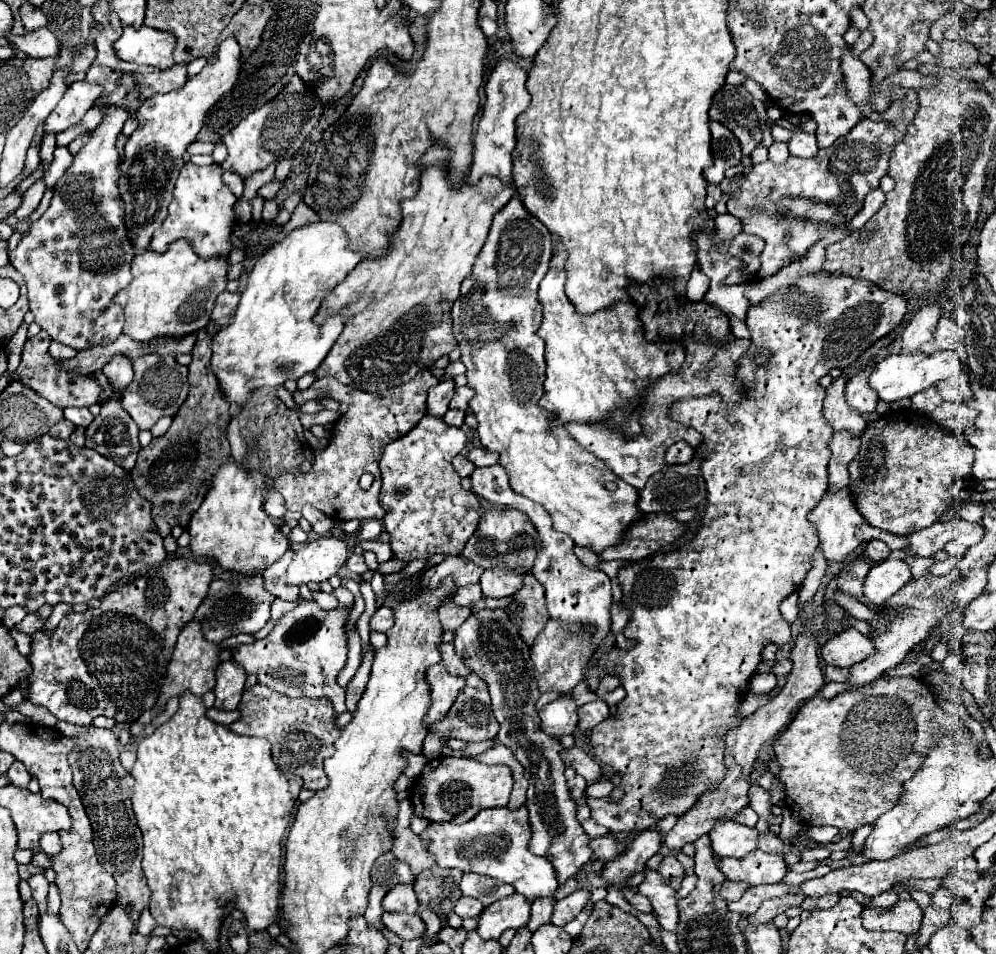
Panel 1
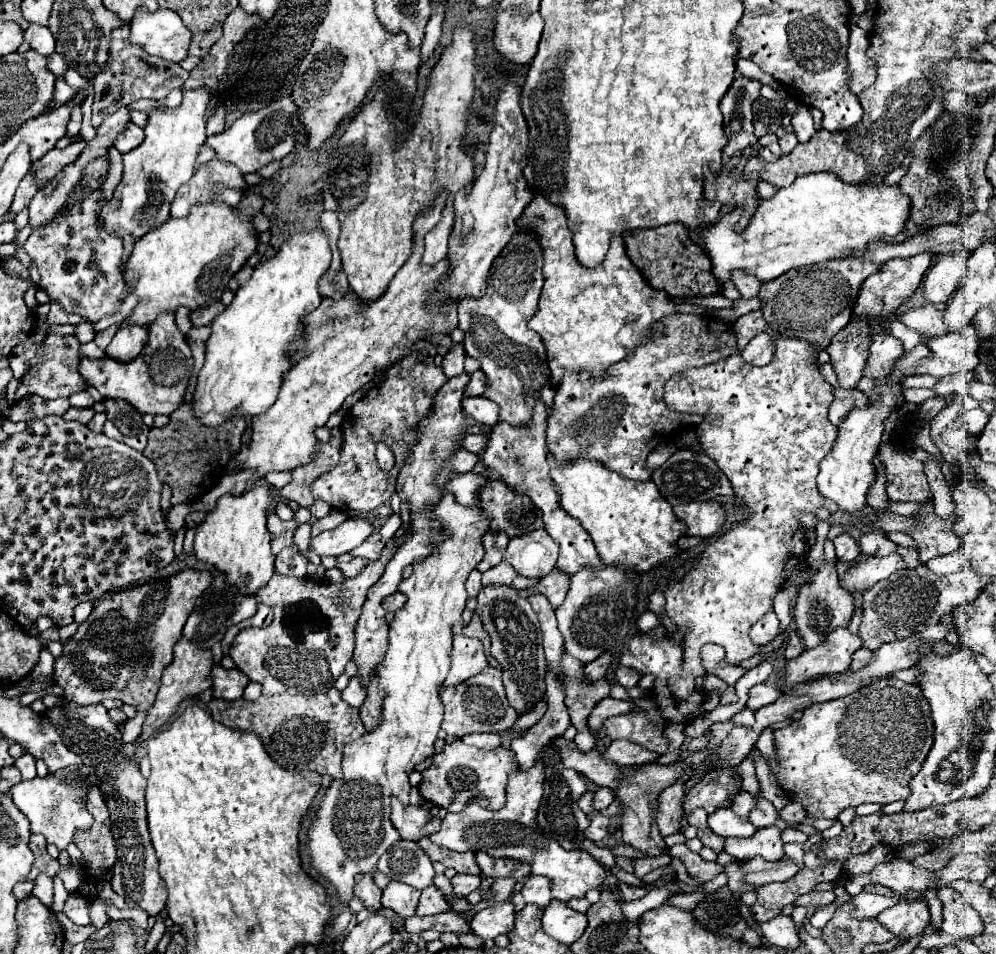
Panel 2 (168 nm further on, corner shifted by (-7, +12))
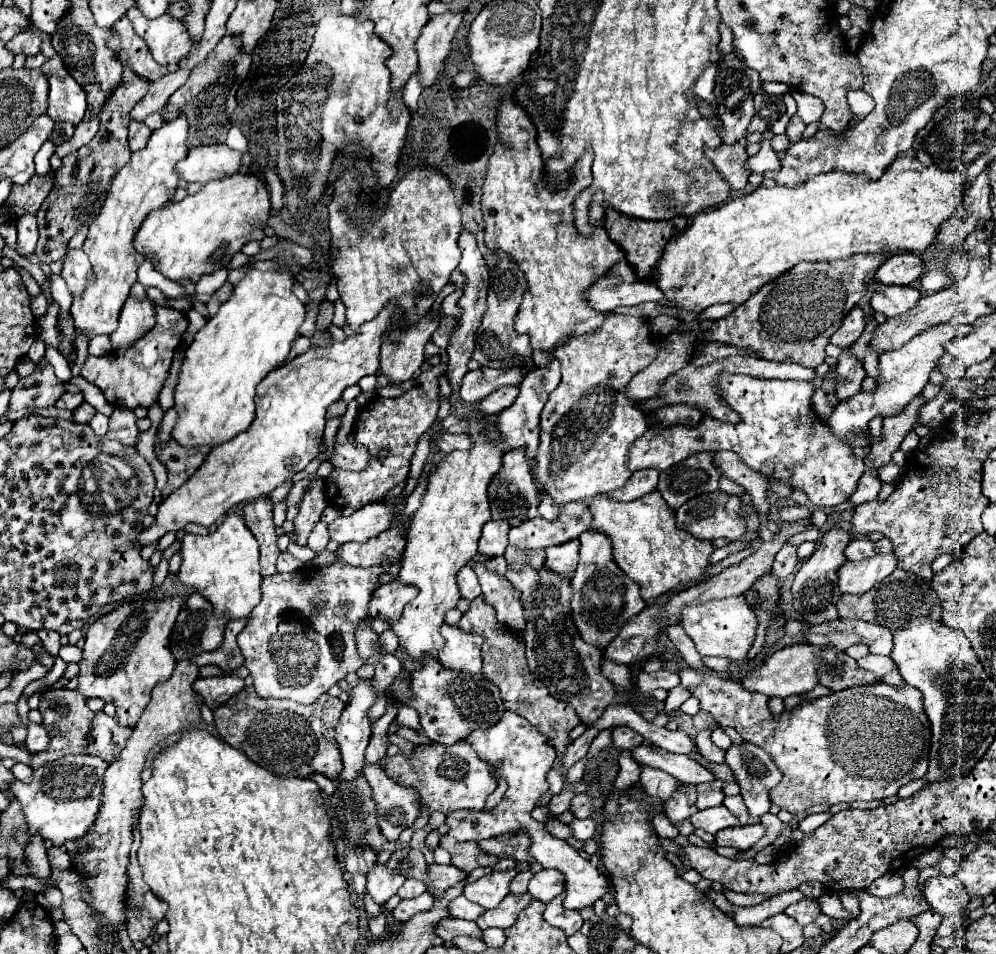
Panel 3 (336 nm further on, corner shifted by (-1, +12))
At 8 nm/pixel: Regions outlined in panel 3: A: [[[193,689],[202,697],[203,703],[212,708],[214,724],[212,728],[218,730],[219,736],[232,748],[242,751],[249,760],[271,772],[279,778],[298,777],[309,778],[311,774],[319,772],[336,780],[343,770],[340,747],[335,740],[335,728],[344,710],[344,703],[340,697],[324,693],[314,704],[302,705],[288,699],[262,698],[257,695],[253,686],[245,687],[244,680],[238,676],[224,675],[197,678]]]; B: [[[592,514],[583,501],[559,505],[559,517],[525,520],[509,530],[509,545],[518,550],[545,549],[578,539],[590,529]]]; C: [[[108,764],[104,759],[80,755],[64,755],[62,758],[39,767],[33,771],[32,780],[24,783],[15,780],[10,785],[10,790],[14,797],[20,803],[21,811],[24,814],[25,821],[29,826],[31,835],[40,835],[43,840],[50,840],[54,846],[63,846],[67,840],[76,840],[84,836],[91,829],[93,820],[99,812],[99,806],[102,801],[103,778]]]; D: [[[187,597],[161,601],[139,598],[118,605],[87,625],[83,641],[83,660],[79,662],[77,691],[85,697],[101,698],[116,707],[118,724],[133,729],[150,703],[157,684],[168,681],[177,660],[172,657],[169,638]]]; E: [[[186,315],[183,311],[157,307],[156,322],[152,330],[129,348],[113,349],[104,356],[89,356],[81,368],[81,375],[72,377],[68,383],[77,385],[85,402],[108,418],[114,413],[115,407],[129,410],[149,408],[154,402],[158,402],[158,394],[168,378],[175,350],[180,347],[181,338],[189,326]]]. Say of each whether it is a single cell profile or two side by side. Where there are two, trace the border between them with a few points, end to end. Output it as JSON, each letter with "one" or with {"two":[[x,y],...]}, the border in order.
{"A":{"two":[[244,686],[229,698],[214,710]]},"B":"one","C":"one","D":"one","E":{"two":[[80,375],[90,383],[93,383],[104,397],[115,406]]}}

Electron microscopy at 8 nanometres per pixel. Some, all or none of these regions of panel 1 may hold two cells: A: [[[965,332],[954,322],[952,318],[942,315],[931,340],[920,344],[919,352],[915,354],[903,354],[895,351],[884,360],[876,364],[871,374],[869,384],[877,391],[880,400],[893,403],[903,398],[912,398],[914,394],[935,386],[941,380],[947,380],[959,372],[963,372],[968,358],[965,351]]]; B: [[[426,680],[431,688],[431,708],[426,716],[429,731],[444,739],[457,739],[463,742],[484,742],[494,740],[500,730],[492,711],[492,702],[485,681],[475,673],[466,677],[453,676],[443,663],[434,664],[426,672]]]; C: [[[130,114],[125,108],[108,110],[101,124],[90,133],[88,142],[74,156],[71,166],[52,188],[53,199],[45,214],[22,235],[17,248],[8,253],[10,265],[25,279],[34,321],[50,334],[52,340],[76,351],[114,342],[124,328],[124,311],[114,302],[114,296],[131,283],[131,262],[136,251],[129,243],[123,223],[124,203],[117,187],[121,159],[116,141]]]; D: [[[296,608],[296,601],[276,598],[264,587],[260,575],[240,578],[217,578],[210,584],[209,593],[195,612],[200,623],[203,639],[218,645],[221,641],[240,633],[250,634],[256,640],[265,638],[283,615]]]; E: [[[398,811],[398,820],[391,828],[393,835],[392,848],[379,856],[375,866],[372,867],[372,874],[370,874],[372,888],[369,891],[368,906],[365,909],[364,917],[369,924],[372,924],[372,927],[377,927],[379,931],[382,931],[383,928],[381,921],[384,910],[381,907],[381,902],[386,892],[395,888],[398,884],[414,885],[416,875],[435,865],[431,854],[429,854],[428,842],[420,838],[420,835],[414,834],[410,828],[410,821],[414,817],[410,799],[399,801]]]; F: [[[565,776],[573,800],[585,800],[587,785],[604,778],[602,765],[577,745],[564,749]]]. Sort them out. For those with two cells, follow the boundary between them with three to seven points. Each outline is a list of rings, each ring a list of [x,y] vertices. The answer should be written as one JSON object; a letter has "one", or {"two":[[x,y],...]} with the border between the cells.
{"A":{"two":[[919,351],[930,353],[942,349],[953,349],[964,361]]},"B":{"two":[[466,677],[464,685],[451,706],[442,717],[436,722],[431,723],[428,727]]},"C":"one","D":{"two":[[276,599],[270,604],[268,619],[251,634]]},"E":{"two":[[389,851],[404,861],[415,875]]},"F":{"two":[[566,767],[570,765],[587,784]]}}

